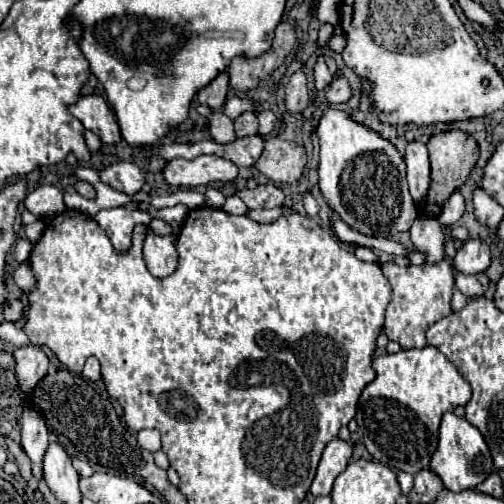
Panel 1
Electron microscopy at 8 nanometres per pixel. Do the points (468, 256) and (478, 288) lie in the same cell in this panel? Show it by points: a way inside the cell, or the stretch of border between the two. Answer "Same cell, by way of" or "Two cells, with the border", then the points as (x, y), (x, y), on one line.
Two cells, with the border (455, 272), (459, 271), (463, 274), (470, 275), (479, 274), (479, 272), (485, 272)

